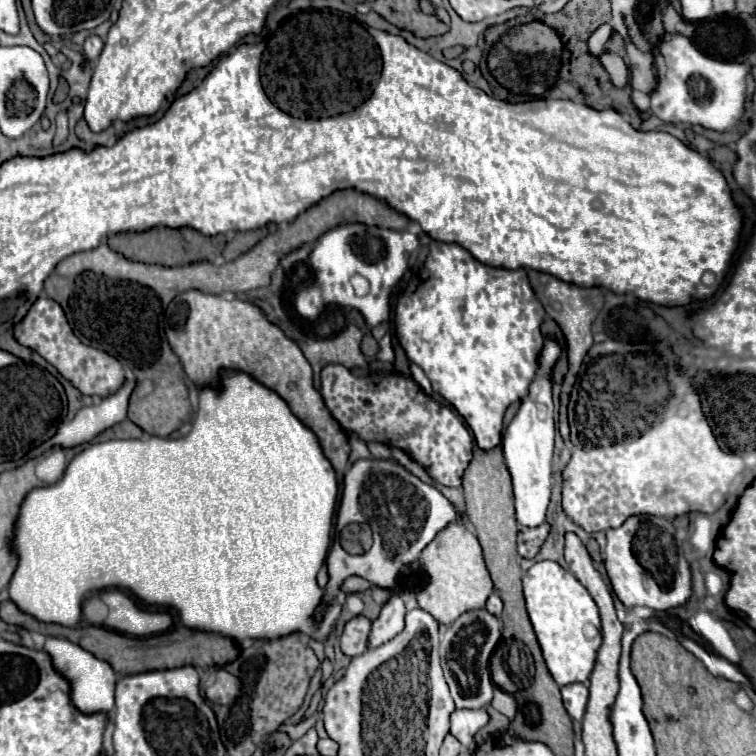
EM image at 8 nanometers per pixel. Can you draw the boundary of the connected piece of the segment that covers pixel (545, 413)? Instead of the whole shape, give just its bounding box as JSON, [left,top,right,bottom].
[502,340,560,528]

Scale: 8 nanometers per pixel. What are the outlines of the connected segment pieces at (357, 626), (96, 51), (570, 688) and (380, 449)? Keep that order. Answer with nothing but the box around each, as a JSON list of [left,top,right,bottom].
[[340,616,370,656],[84,34,104,62],[560,684,588,720],[368,442,394,462]]

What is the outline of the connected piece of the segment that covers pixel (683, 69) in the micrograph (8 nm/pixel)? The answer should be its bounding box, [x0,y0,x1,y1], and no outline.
[652,34,746,132]

